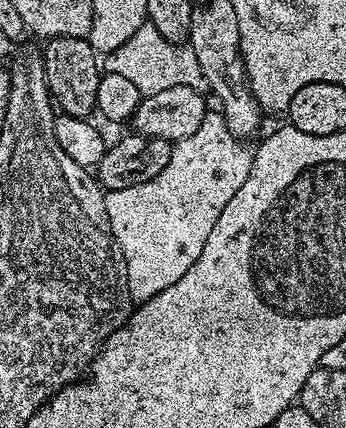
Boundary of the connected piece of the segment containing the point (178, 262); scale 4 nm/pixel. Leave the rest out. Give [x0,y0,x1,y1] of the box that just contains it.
[105,114,254,301]

